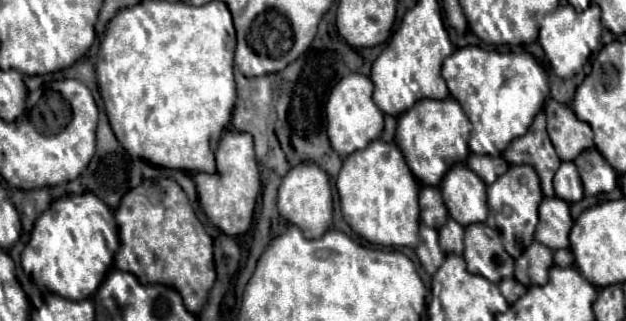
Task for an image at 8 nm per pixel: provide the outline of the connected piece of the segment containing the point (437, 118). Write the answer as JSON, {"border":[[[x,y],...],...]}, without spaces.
{"border":[[[454,98],[446,100],[418,100],[408,112],[398,118],[396,144],[402,150],[408,168],[424,186],[438,186],[442,176],[454,166],[468,158],[468,136],[470,120],[462,112]]]}

